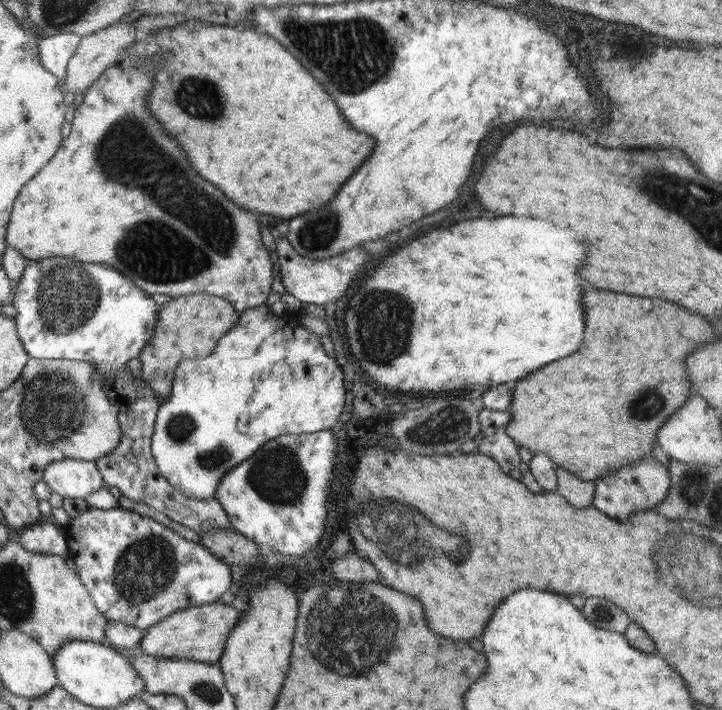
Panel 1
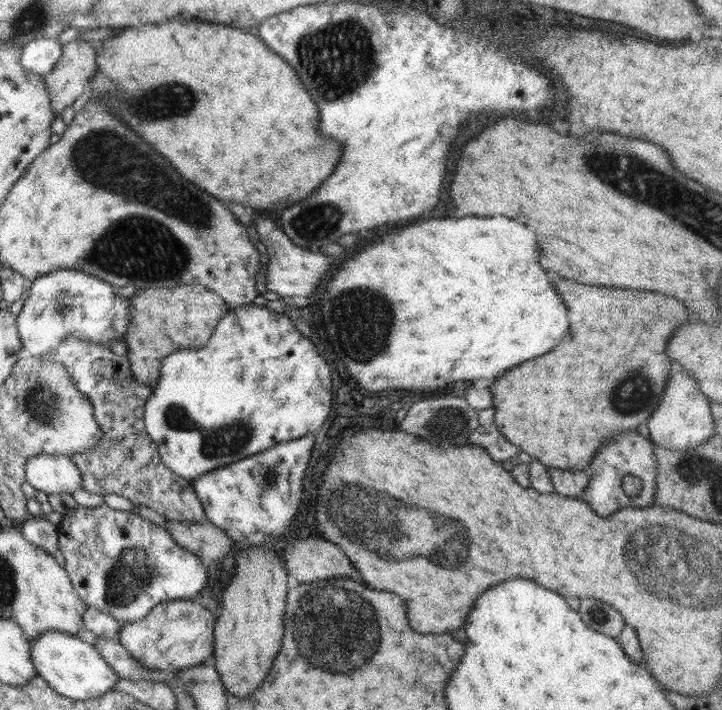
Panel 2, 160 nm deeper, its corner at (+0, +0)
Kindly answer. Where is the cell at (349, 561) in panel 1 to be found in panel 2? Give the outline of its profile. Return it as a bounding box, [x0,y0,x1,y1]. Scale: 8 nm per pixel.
[285,538,362,583]

